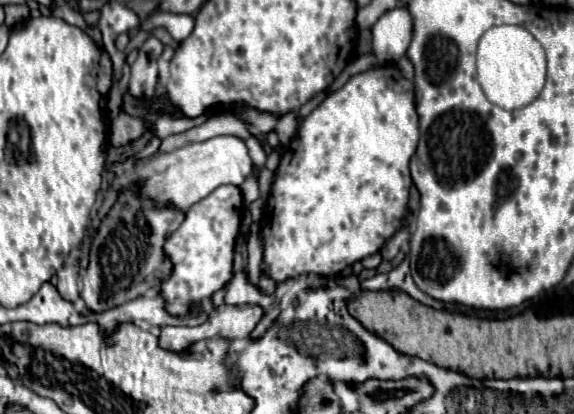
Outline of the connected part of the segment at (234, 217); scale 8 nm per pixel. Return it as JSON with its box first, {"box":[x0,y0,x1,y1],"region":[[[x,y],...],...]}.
{"box":[162,185,242,315],"region":[[[222,185],[206,199],[194,203],[188,209],[184,223],[164,243],[164,253],[172,259],[174,273],[166,283],[162,283],[162,295],[166,297],[168,311],[172,315],[184,315],[190,303],[208,299],[214,291],[218,291],[232,279],[234,241],[240,229],[242,209],[242,191],[234,185]]]}

